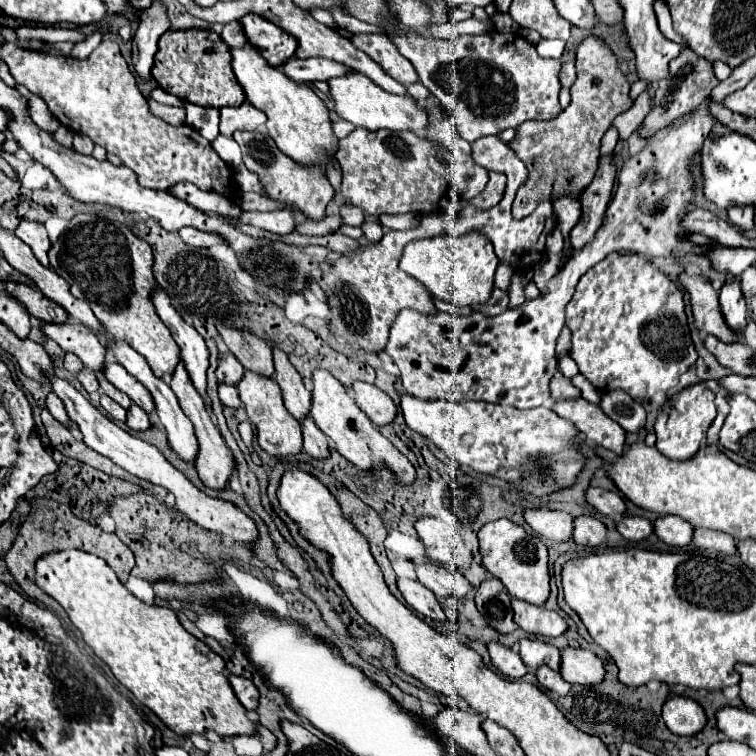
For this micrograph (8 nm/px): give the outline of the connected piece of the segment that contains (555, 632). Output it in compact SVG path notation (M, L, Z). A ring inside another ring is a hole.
M515 598L511 606L515 612L515 622L527 634L543 636L543 638L557 638L563 632L567 632L567 622L557 612L551 612L543 606L533 606Z

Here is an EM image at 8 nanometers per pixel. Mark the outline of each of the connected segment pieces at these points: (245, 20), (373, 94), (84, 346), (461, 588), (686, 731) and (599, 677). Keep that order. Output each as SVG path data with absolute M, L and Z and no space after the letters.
M247 14L239 18L239 24L247 36L247 42L255 46L269 64L281 66L287 62L287 58L293 56L297 48L293 36L285 34L285 30L279 26L273 26L273 22L257 14Z
M347 72L339 78L331 78L329 82L329 94L335 102L335 112L339 118L351 122L357 128L367 128L367 130L423 130L427 128L427 114L419 110L417 102L409 96L397 96L389 94L383 88L379 88L373 80L359 76L357 72Z
M71 320L61 324L41 322L39 328L47 338L55 340L65 352L79 356L85 368L91 368L95 372L101 370L101 362L105 362L105 348L89 328L75 324Z
M415 566L419 582L429 588L437 598L457 598L459 602L469 598L473 586L465 580L461 572L457 572L451 566Z
M687 696L669 698L663 706L663 720L667 728L677 736L693 736L701 732L707 724L703 708Z
M565 648L561 650L561 676L569 684L599 686L605 680L605 666L589 650Z

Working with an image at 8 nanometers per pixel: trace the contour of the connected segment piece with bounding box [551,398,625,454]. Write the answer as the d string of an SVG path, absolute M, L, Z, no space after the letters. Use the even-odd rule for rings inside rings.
M577 398L553 402L551 408L561 418L573 422L585 434L587 442L595 442L615 454L625 452L625 430L621 430L621 426L617 426L617 422L613 422L599 406Z

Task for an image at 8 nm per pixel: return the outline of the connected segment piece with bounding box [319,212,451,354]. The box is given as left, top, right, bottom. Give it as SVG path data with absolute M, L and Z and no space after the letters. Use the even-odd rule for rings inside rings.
M439 212L427 214L421 218L419 226L411 230L391 230L385 232L379 242L361 244L357 250L345 252L339 260L335 260L327 272L323 272L319 284L327 296L327 306L331 310L329 328L337 338L343 338L347 344L365 352L383 352L389 342L389 326L393 314L403 308L411 308L419 314L437 314L433 300L425 286L421 286L415 278L405 274L399 268L399 260L403 248L419 238L443 236L451 226L451 218Z

